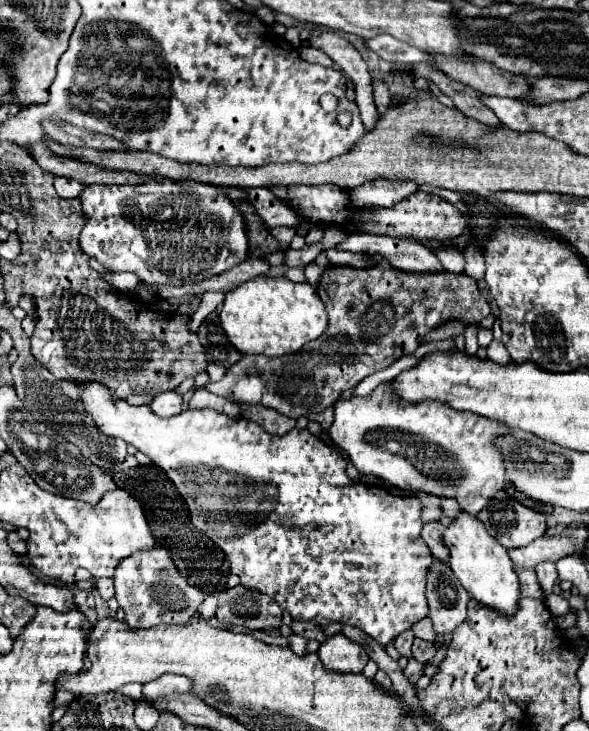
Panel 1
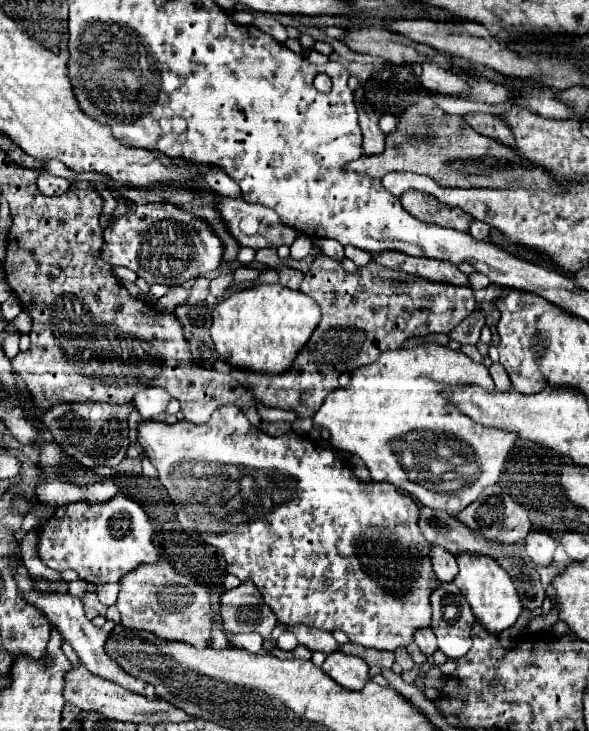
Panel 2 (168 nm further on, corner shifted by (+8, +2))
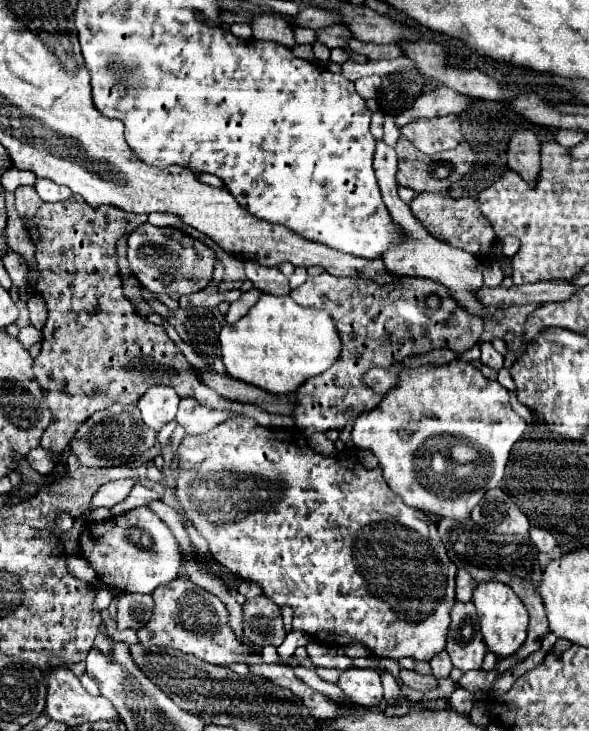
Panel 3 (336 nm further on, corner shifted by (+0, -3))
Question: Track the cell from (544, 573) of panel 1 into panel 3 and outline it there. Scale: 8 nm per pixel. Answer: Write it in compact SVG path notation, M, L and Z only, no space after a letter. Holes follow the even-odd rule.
M532 527L529 530L529 536L533 540L533 544L541 550L541 552L551 552L557 546L557 540L551 531L541 527Z

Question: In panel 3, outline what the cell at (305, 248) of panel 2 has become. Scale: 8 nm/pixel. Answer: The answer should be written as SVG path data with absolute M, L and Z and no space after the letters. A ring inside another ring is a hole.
M296 267L294 273L289 278L289 285L291 291L301 286L304 282L306 282L308 277L307 268L305 267Z

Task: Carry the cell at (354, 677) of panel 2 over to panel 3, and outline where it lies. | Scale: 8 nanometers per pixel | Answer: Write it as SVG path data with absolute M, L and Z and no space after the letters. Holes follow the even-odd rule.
M349 668L341 672L341 678L337 682L341 690L357 704L365 708L379 706L383 700L383 686L381 678L375 670L363 670L363 668Z

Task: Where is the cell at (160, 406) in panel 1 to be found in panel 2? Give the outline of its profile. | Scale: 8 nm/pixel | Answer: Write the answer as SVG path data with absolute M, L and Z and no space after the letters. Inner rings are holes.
M147 387L139 391L133 399L133 405L141 413L141 419L155 419L161 413L165 413L165 407L169 403L171 395L161 387Z

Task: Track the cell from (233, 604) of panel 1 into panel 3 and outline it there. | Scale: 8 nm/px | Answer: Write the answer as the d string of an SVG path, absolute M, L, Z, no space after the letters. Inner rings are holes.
M267 596L247 600L243 606L243 634L257 646L279 648L285 638L281 608Z

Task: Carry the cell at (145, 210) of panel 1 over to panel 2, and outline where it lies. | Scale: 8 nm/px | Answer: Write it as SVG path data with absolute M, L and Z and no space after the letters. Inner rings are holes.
M131 203L129 213L113 217L103 231L101 259L135 271L149 285L183 285L199 275L213 273L223 263L223 241L205 219L195 217L173 203Z

